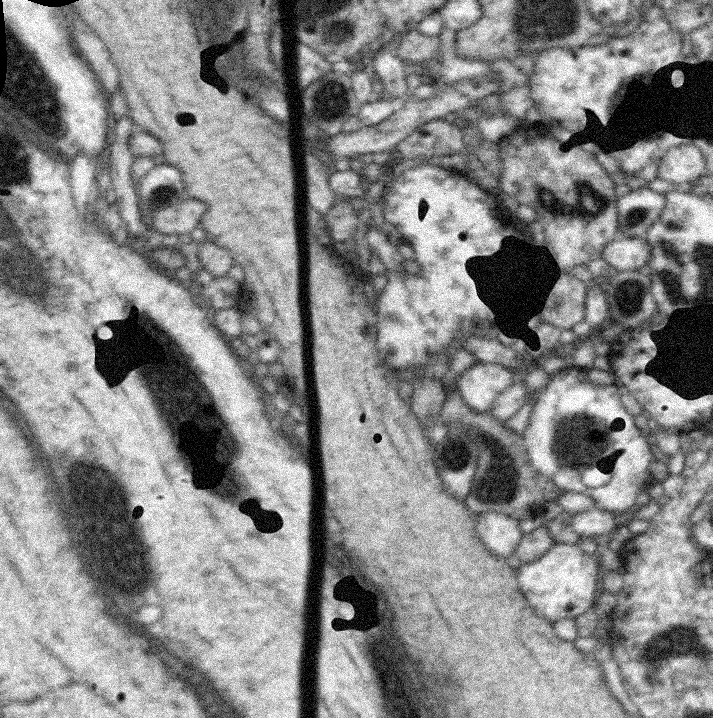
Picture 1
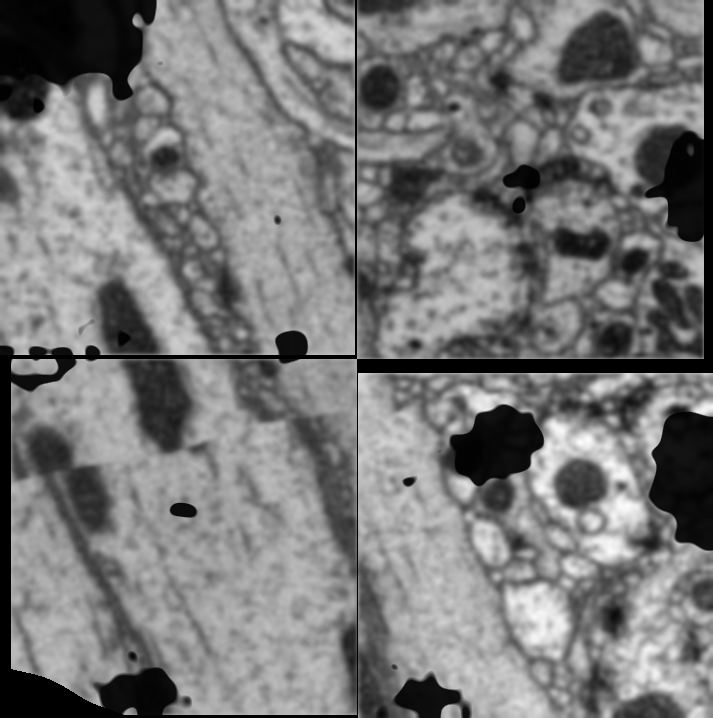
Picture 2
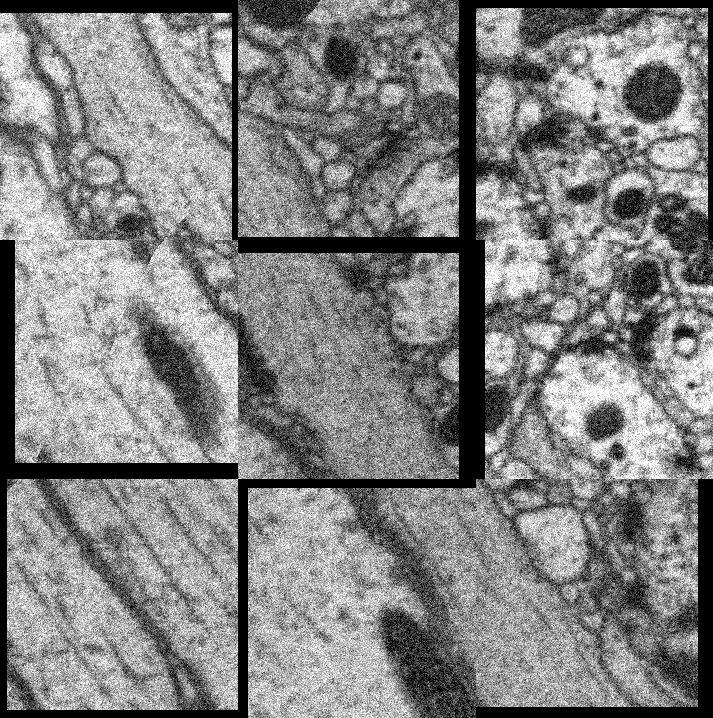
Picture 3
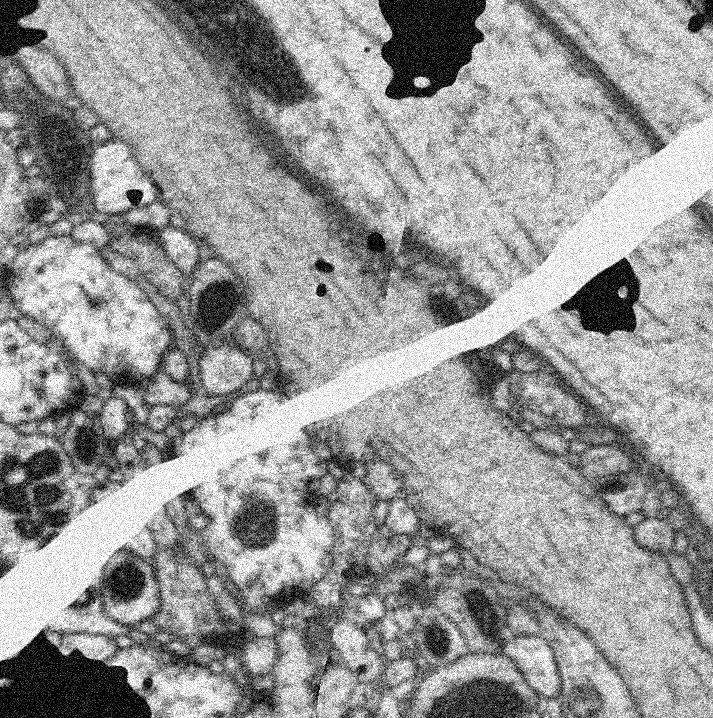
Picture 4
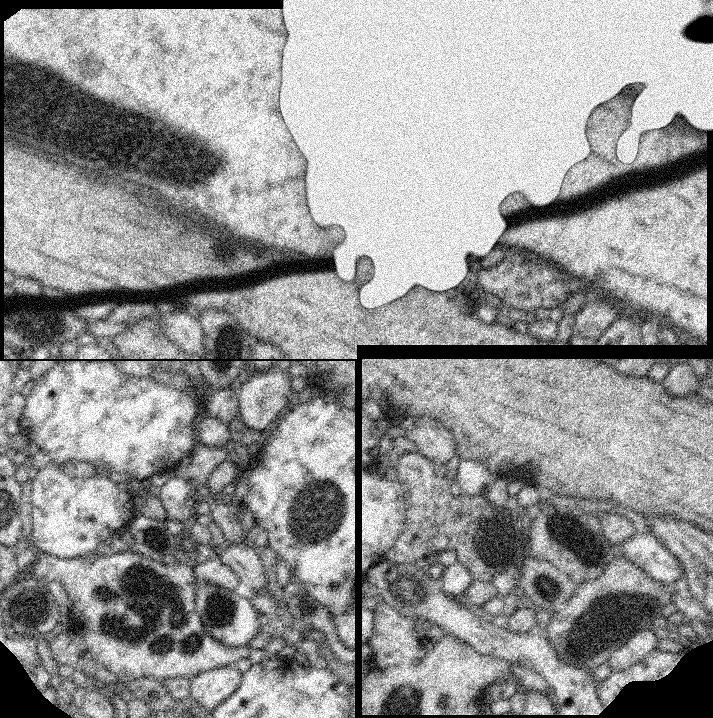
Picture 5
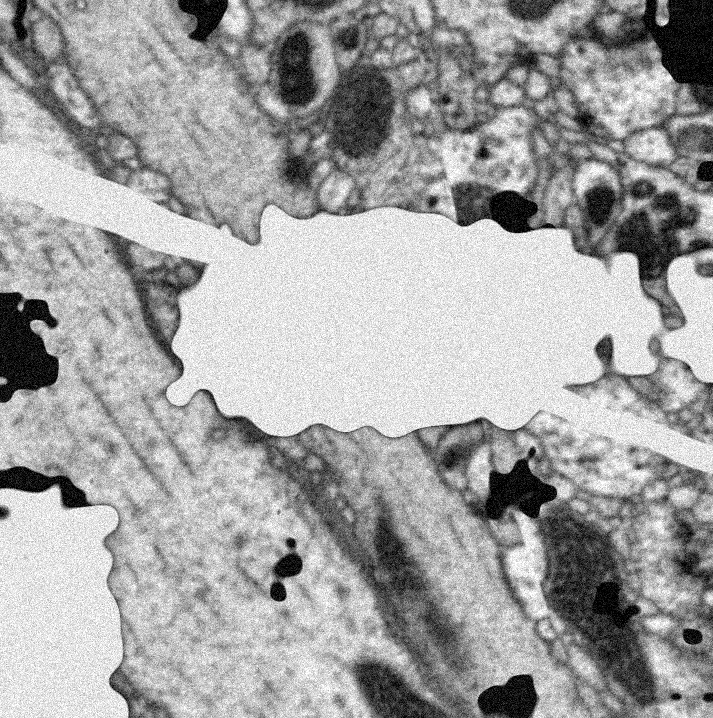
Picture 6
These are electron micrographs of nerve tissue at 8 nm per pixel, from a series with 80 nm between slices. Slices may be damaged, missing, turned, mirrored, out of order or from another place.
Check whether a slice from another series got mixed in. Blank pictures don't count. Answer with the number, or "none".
none

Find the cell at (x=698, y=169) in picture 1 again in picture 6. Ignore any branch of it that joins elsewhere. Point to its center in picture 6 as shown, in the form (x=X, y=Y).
(x=651, y=147)

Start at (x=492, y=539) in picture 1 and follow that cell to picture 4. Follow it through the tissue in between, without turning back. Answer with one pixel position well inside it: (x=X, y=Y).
(x=183, y=250)

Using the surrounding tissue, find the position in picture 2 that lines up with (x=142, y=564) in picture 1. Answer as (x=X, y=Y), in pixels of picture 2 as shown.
(x=113, y=517)

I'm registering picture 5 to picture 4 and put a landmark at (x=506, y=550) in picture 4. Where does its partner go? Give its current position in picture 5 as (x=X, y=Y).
(x=568, y=465)

